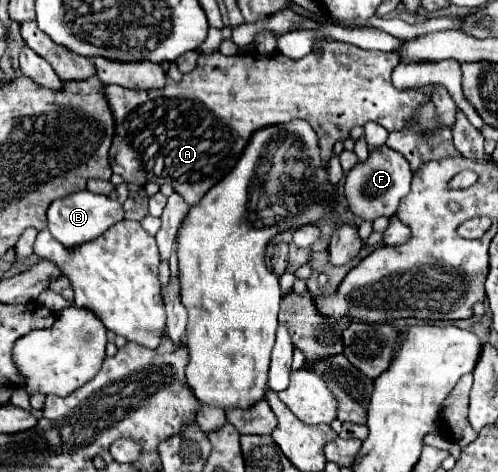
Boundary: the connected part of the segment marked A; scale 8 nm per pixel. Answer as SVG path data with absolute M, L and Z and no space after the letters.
M320 41L318 47L322 47L320 57L310 53L302 59L288 59L278 51L270 55L242 53L236 57L226 57L216 51L212 53L212 67L196 65L190 73L184 73L182 81L172 81L166 75L166 87L154 91L104 85L102 93L106 95L108 107L116 123L116 133L110 147L112 173L118 173L124 177L126 183L136 183L140 187L146 183L170 183L188 205L194 205L214 183L218 183L234 167L250 135L260 127L286 123L294 117L306 119L318 133L322 161L324 165L328 165L332 145L338 139L346 139L352 127L376 121L388 131L402 129L412 117L412 111L426 99L430 99L432 85L414 91L394 89L390 75L392 69L398 65L398 55L384 51L364 51L356 45L342 41Z

